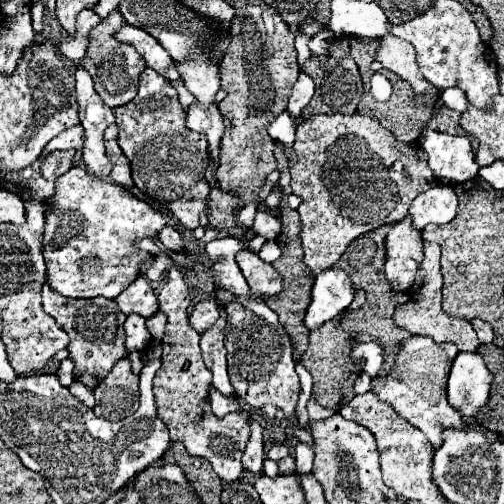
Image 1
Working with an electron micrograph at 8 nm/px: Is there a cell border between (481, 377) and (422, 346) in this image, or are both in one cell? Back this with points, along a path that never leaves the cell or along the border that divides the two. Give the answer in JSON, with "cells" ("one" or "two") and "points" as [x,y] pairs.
{"cells":"two","points":[[461,352],[454,359],[451,371],[449,372],[449,381],[447,382],[448,403],[458,413],[461,413]]}

